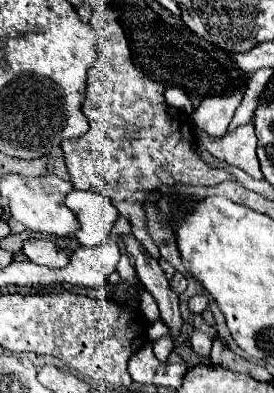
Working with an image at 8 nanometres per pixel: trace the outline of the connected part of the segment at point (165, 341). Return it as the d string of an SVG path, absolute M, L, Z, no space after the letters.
M159 338L159 340L153 342L153 352L155 352L155 356L157 356L161 362L167 360L167 356L171 354L171 350L173 350L173 342L171 342L169 338Z

